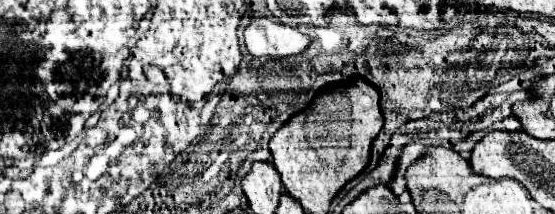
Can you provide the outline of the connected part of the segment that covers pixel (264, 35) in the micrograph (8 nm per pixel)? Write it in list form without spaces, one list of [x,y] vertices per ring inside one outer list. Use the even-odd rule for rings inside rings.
[[[268,17],[257,18],[244,28],[244,42],[251,56],[261,60],[297,56],[311,44],[309,36],[301,34],[297,28],[273,22]]]

